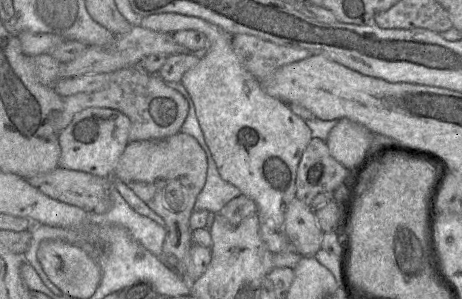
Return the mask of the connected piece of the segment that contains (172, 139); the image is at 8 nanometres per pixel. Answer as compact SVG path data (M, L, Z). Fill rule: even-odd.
M176 133L164 139L129 142L119 158L113 176L127 185L145 204L166 222L166 237L162 254L158 256L168 267L184 274L188 266L188 254L192 243L190 216L198 194L204 187L207 176L207 158L198 141L186 133Z

